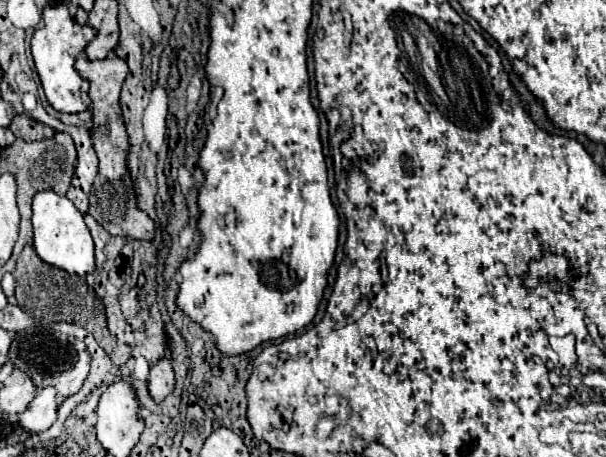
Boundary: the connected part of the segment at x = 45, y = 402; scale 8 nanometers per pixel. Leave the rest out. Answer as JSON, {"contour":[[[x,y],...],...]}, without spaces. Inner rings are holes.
{"contour":[[[45,387],[35,395],[29,407],[17,417],[17,425],[29,435],[39,435],[47,431],[55,423],[55,419],[57,419],[55,389]]]}

